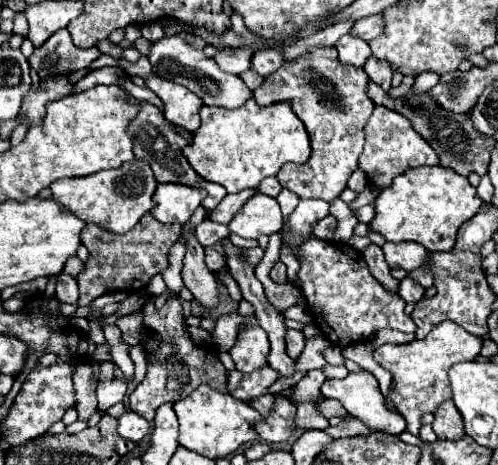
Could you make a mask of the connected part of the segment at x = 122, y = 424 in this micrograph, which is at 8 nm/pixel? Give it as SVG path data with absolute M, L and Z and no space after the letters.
M126 411L122 417L118 417L118 433L128 441L140 443L148 435L148 431L150 423L134 411Z

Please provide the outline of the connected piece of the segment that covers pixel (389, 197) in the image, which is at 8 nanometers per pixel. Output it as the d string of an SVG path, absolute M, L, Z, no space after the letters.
M418 167L398 175L390 187L380 191L374 201L376 215L368 227L386 241L414 241L424 245L430 253L450 251L456 243L460 225L472 219L480 205L482 199L466 177L444 167Z

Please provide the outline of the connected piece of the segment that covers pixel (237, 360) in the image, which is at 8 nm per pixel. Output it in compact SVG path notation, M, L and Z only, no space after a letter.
M246 327L238 333L236 345L230 349L234 365L242 373L252 373L268 365L268 335L260 327Z

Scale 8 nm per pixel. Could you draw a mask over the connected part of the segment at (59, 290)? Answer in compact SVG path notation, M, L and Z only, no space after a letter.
M60 273L58 283L56 283L56 297L62 303L74 303L74 305L78 303L78 283L72 275Z

